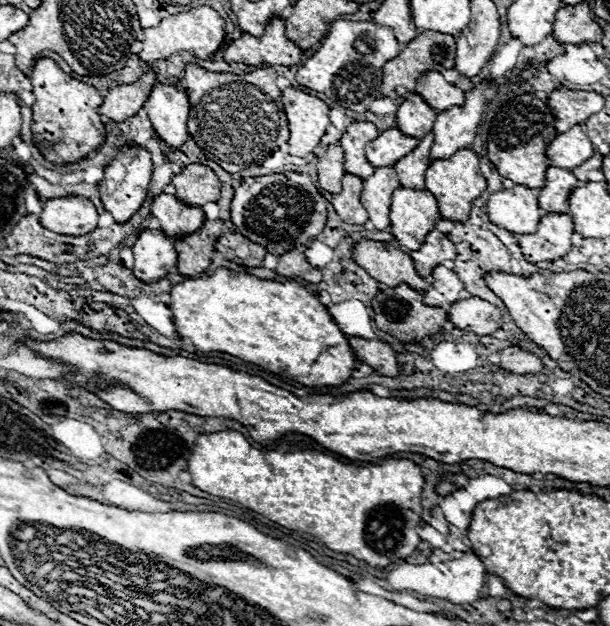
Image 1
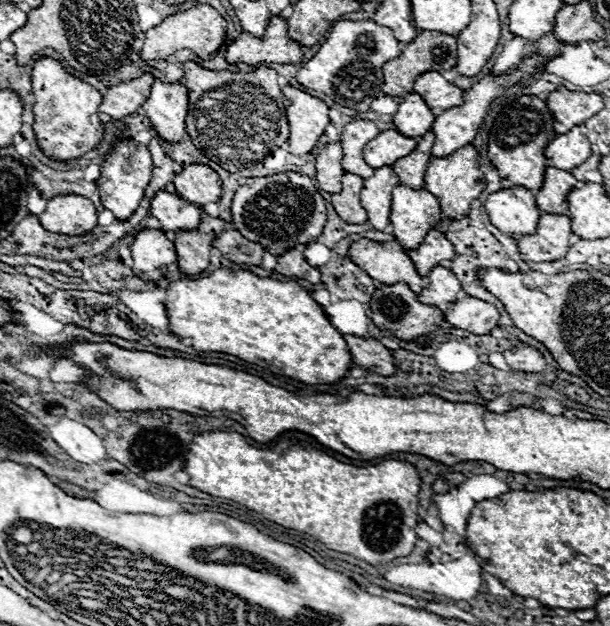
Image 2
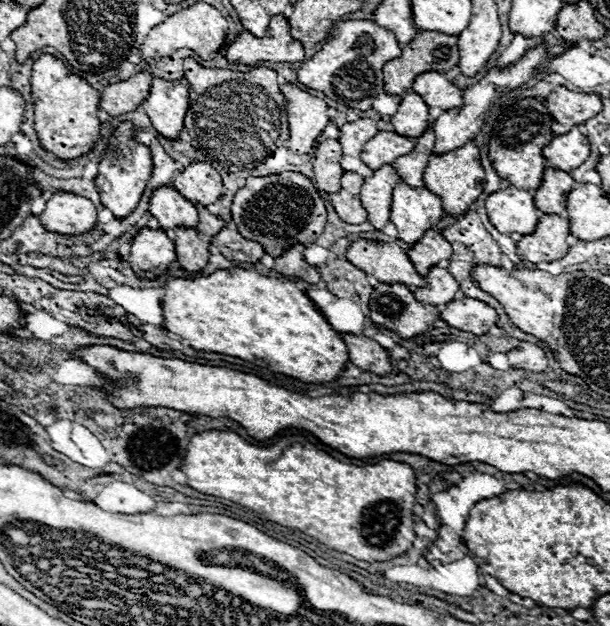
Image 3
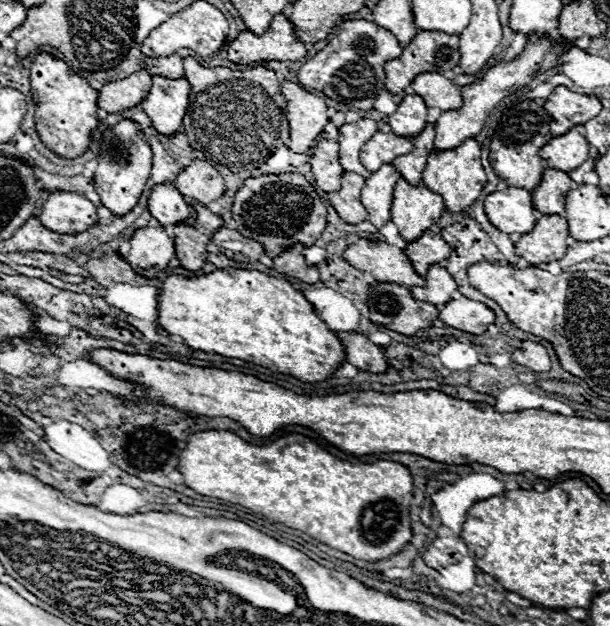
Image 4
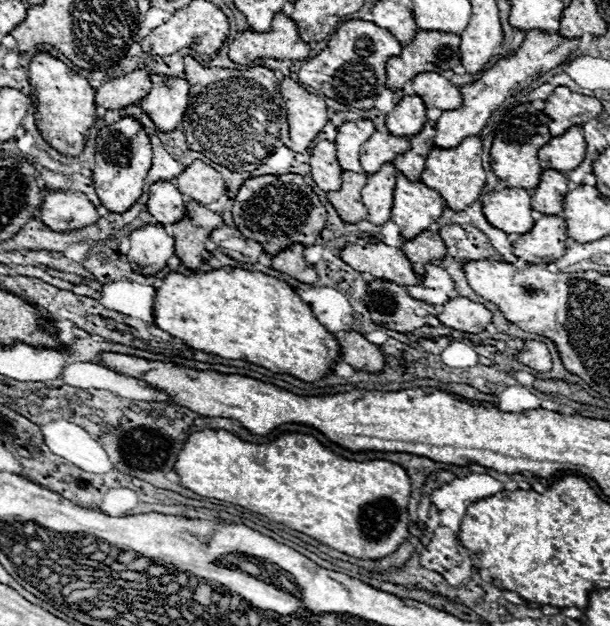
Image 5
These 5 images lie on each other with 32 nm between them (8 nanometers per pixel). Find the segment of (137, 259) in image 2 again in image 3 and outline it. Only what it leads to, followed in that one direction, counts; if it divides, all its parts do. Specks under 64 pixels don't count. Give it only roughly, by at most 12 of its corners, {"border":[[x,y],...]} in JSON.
{"border":[[162,228],[132,238],[130,264],[140,278],[158,278],[174,260]]}

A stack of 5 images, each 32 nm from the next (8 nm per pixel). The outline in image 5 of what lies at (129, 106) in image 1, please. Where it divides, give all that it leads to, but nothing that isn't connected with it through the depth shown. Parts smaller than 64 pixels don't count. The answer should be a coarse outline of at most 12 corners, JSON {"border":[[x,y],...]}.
{"border":[[134,70],[96,88],[96,104],[120,110],[150,92],[150,74]]}

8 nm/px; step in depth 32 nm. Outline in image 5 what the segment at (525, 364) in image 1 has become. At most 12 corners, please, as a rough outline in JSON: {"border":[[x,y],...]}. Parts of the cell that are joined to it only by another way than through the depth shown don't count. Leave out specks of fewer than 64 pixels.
{"border":[[526,340],[518,360],[538,372],[552,370],[544,342]]}

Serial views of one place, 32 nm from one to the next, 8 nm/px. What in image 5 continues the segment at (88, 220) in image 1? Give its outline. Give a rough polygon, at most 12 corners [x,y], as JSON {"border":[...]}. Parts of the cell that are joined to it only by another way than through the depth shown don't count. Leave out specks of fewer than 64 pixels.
{"border":[[56,190],[40,220],[58,232],[94,224],[96,206],[82,192]]}

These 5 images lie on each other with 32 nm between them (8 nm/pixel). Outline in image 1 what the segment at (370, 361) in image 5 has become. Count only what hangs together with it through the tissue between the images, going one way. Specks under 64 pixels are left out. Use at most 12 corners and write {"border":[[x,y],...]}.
{"border":[[348,336],[356,360],[396,376],[396,352],[380,340]]}

